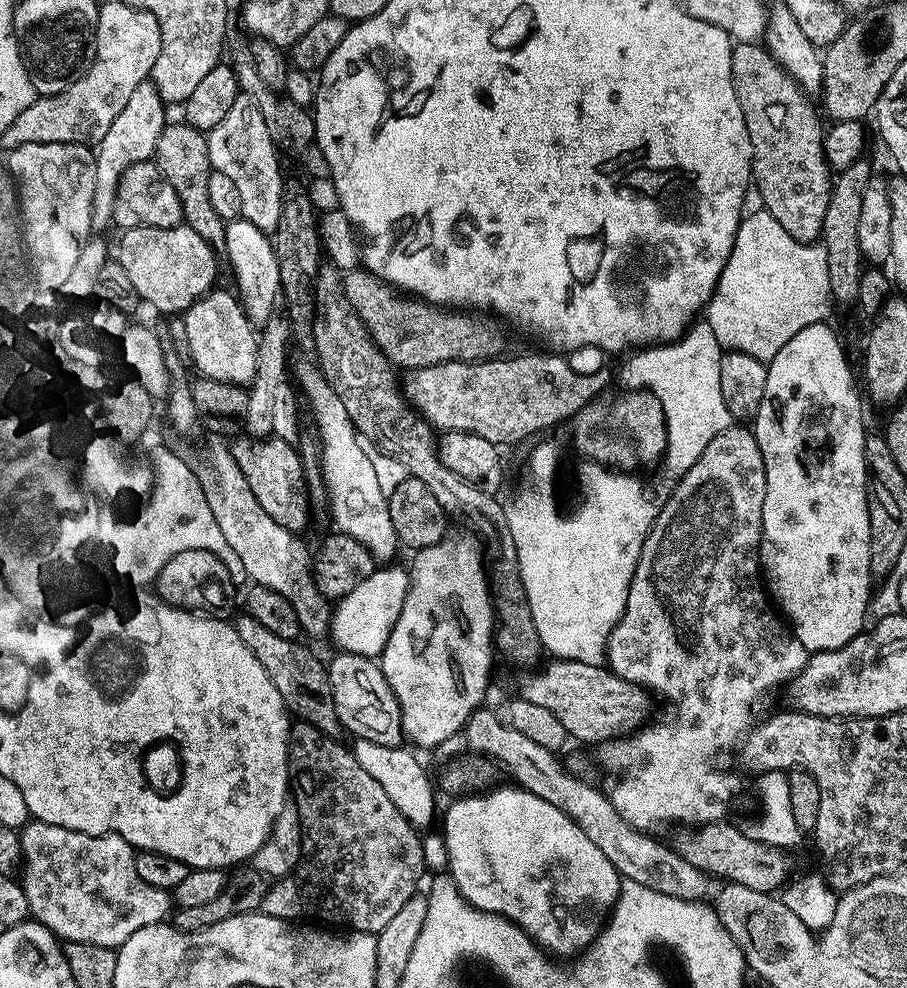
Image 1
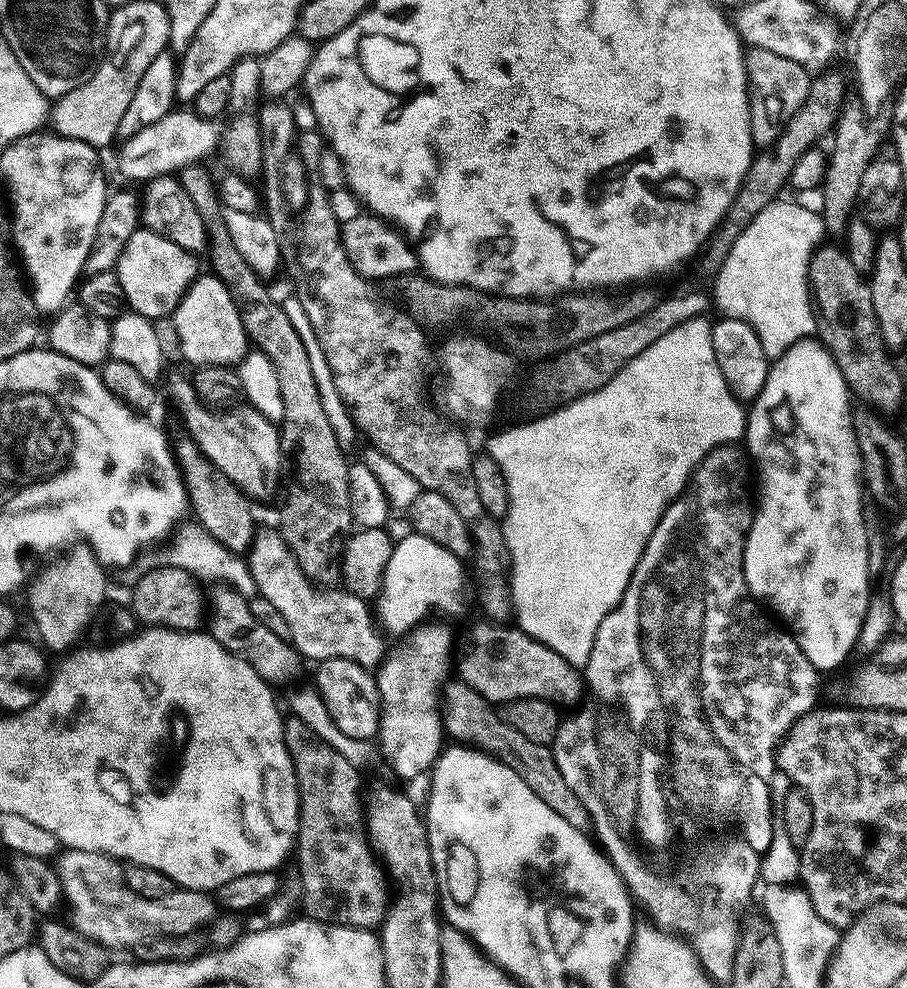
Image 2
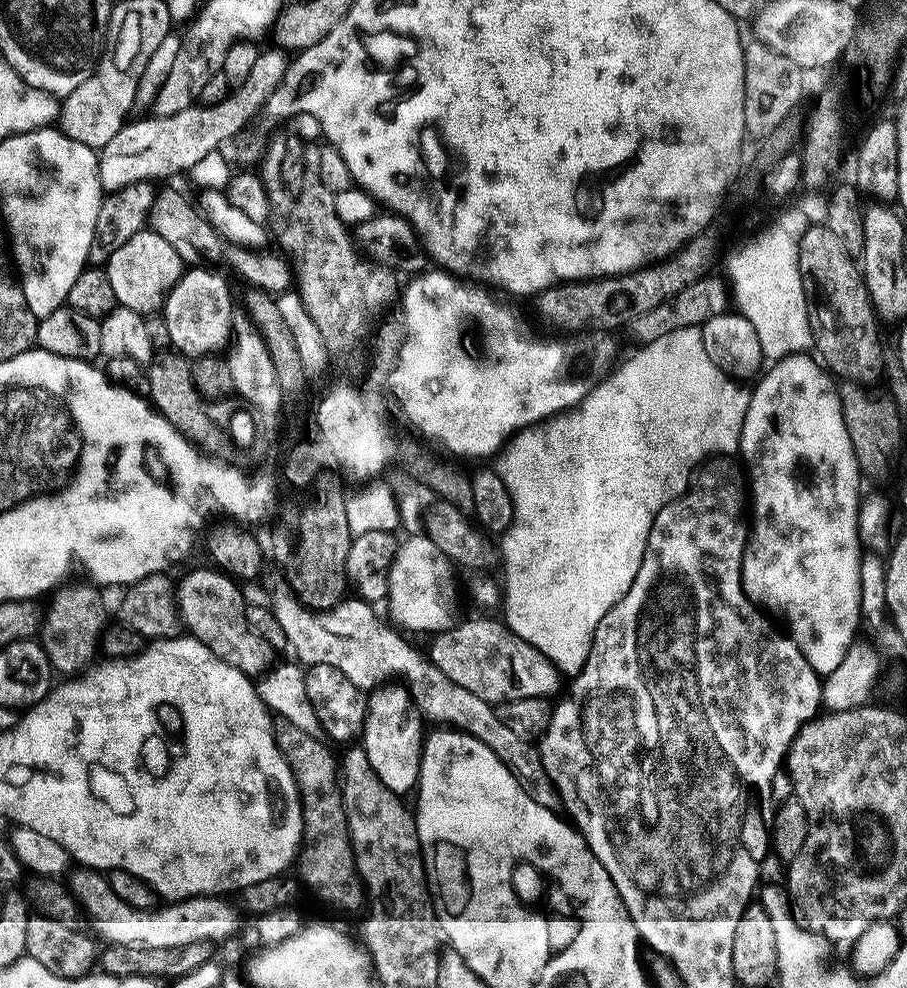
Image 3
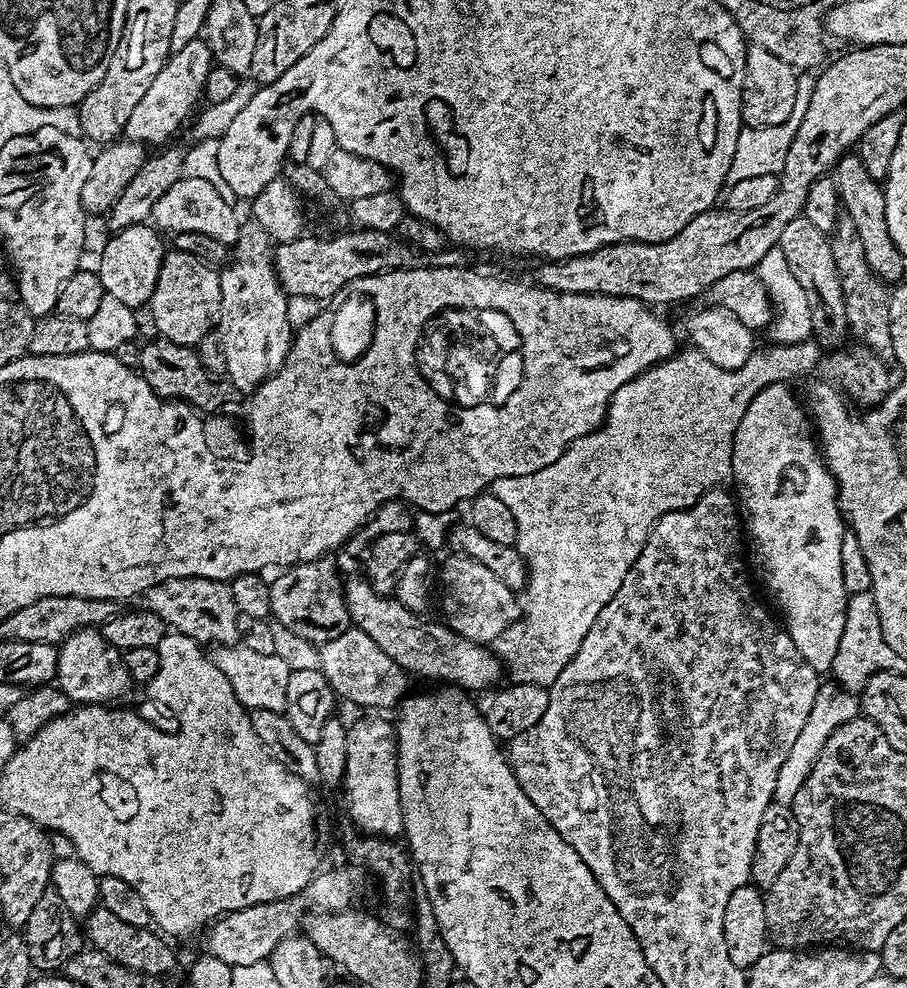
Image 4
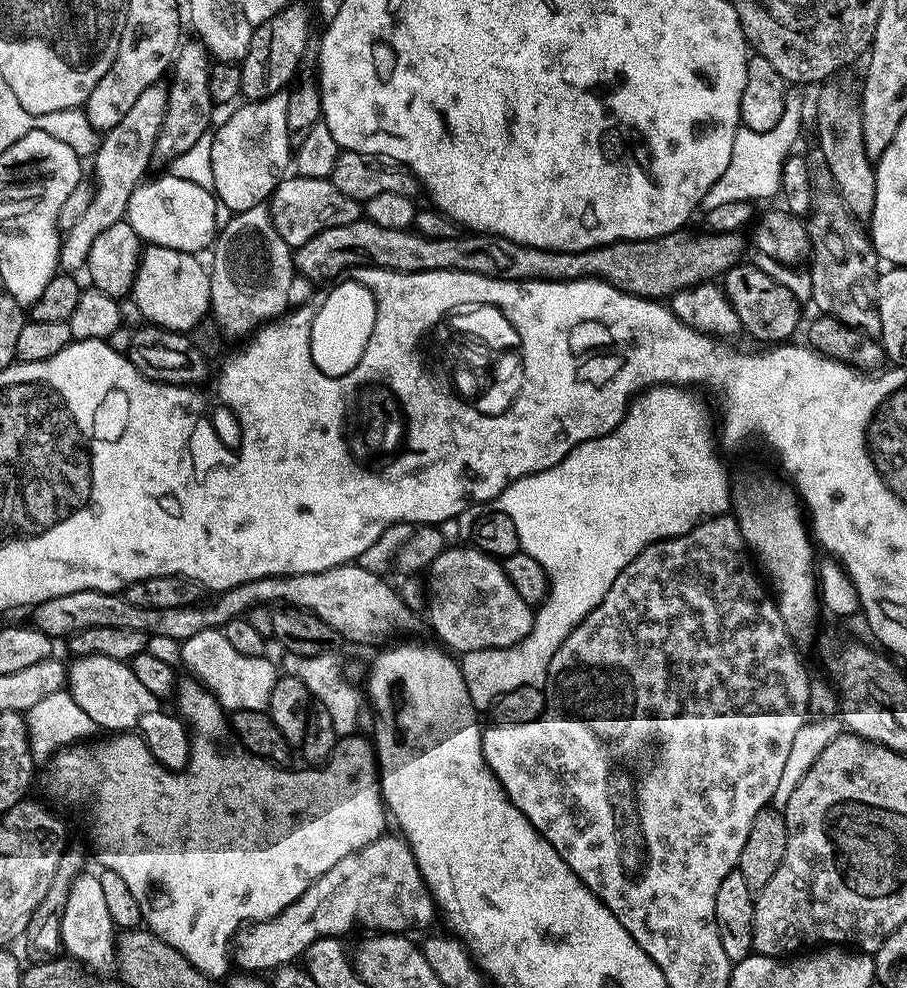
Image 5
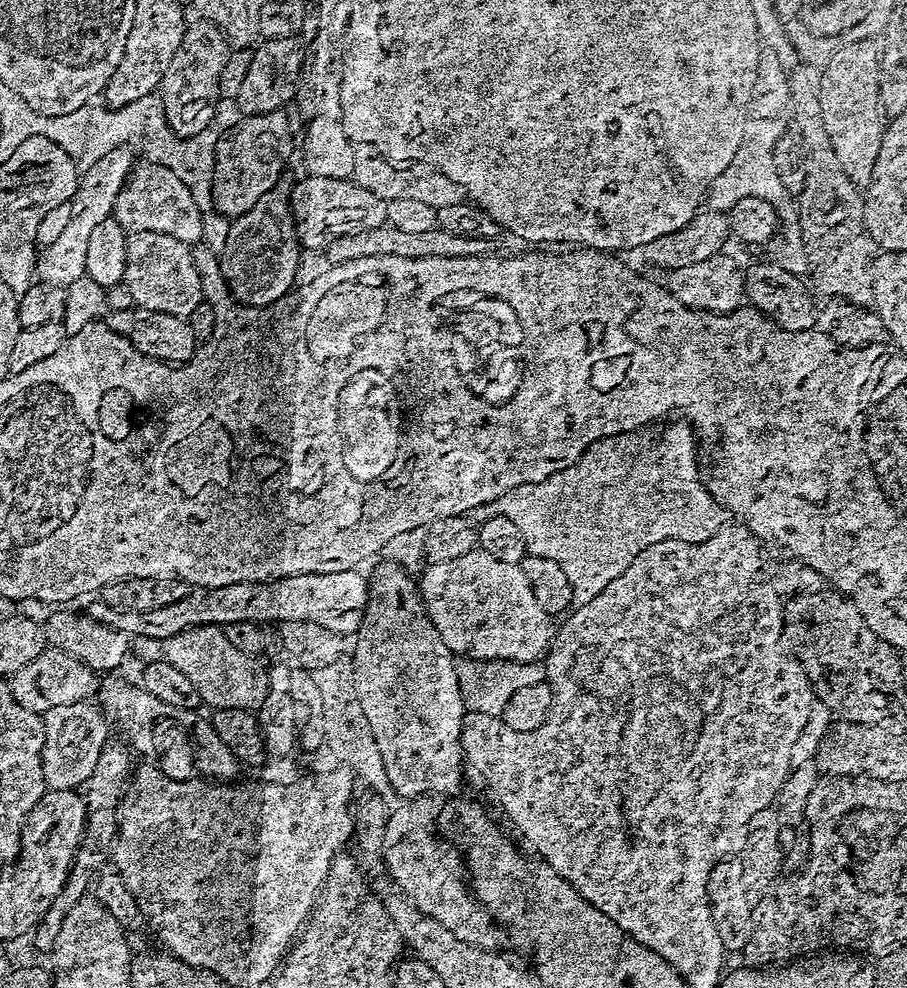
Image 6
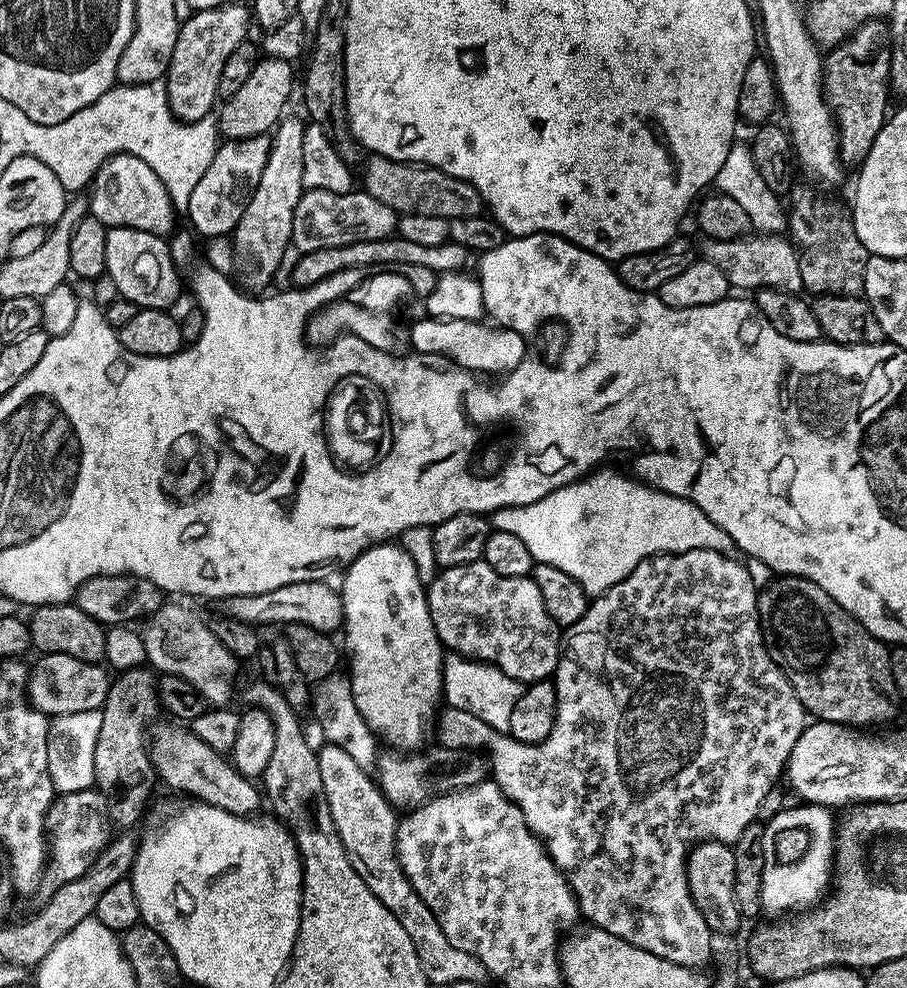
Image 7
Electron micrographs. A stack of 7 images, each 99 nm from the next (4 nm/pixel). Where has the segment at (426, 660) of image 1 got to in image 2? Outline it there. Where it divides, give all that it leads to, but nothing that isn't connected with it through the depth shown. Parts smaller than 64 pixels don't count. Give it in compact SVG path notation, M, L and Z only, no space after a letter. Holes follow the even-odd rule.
M421 622L399 641L396 649L379 665L376 684L380 687L382 717L378 741L392 762L392 768L404 780L412 780L435 765L446 740L445 721L442 719L442 693L449 683L448 663L452 660L452 632L444 624Z

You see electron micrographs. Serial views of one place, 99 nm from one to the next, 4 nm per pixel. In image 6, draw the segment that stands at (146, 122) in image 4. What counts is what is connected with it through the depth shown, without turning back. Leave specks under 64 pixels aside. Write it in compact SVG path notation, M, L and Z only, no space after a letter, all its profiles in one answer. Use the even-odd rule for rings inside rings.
M124 148L110 150L79 175L76 193L70 201L70 222L62 230L62 235L37 255L34 276L39 283L67 290L86 274L86 245L90 243L90 233L101 222L113 219L118 194L134 166L126 154Z

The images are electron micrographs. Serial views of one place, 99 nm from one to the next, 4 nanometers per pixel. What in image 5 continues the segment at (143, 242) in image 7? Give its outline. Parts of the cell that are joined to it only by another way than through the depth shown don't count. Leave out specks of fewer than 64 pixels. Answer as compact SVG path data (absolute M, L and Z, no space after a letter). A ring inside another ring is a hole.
M157 244L141 251L130 297L138 304L149 325L188 334L209 315L212 306L210 272L196 260L199 259L193 253L170 250Z

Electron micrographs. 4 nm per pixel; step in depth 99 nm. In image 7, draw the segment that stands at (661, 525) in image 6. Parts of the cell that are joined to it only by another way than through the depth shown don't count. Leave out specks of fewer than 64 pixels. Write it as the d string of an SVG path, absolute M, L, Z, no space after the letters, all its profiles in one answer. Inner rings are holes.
M593 471L582 480L546 494L546 498L538 498L538 502L499 508L490 516L495 531L514 534L524 543L526 550L530 550L535 563L558 566L558 570L570 574L570 578L578 581L592 598L625 580L648 556L689 552L699 548L725 554L733 551L730 534L726 534L722 526L714 526L714 522L710 522L710 518L706 518L706 514L702 514L702 510L694 506L694 502L659 492L631 475L619 476L616 472L604 471Z

